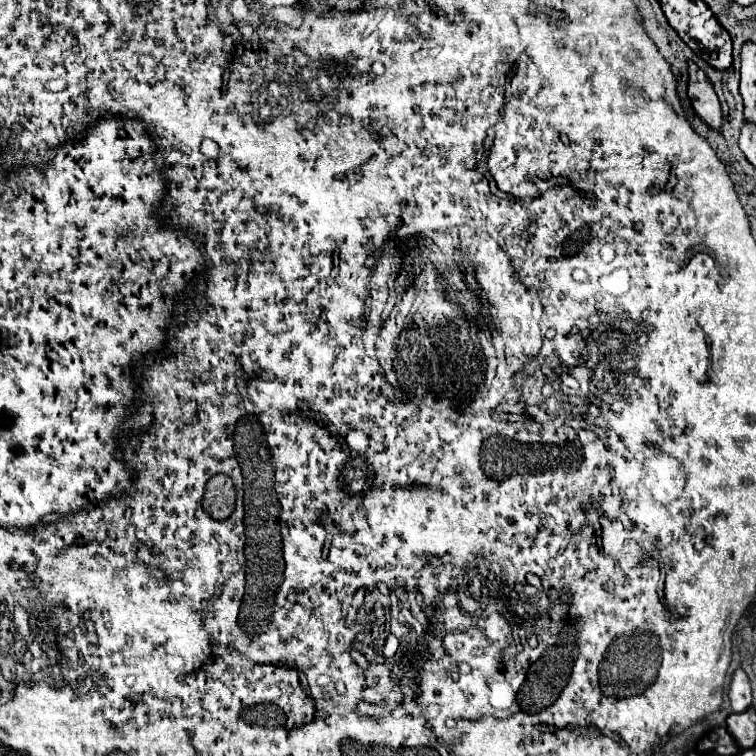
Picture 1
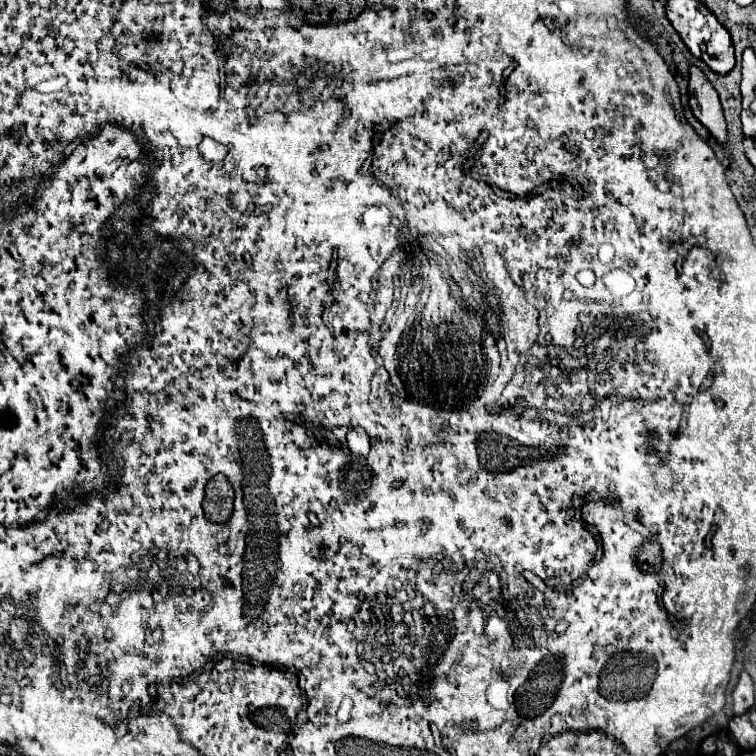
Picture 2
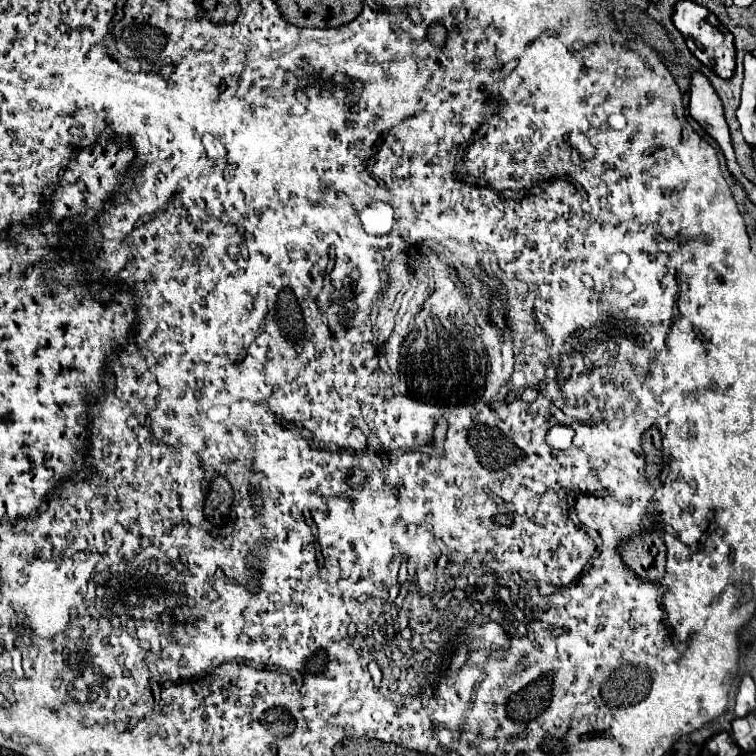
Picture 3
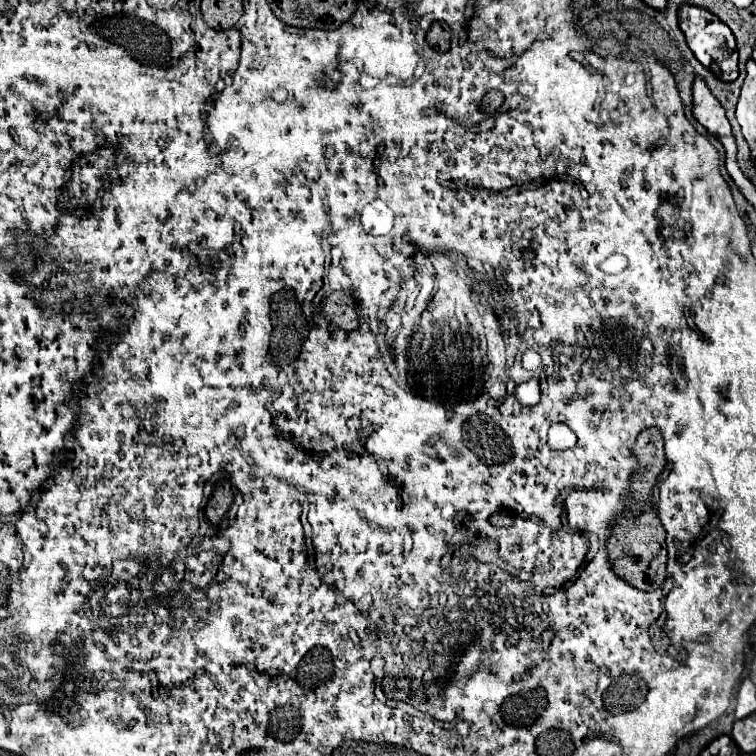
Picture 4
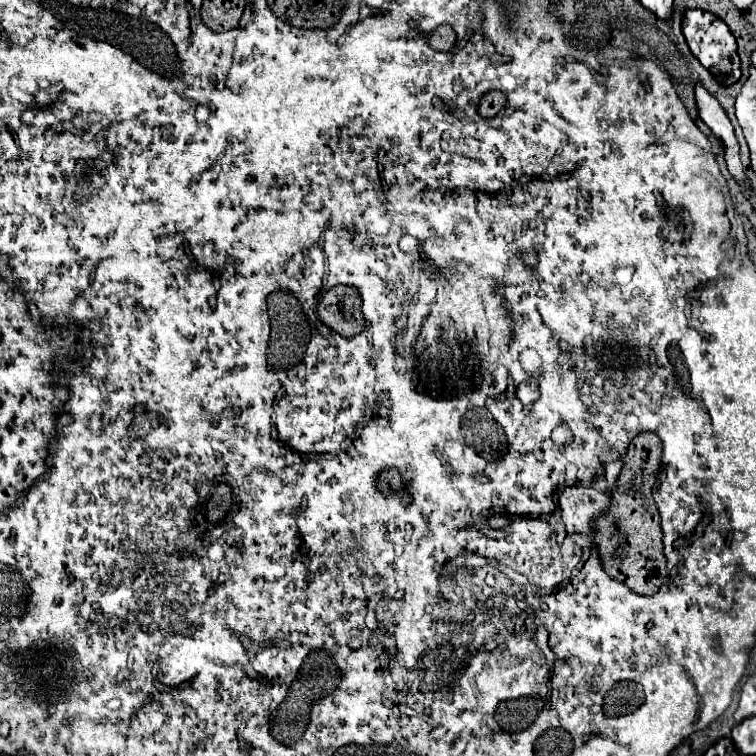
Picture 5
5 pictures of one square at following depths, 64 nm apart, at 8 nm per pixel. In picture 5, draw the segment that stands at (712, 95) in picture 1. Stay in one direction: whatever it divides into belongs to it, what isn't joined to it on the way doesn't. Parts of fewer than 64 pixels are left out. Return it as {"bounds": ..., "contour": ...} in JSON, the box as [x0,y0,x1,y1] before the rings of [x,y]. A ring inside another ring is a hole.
{"bounds":[696,86,738,152],"contour":[[[696,86],[696,106],[700,120],[712,130],[716,138],[722,140],[726,152],[738,152],[738,140],[734,136],[732,124],[724,112],[724,108],[718,104],[718,100],[702,86]]]}

